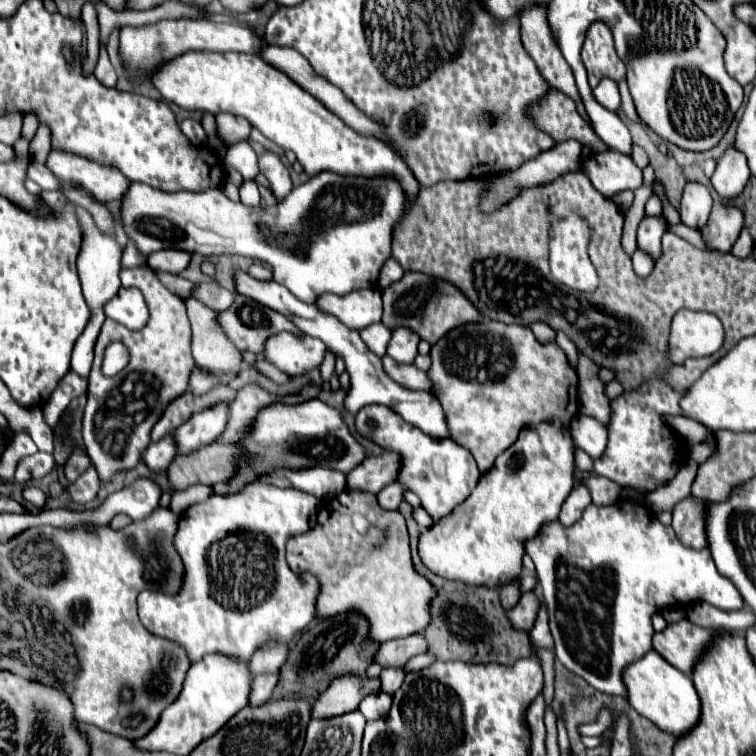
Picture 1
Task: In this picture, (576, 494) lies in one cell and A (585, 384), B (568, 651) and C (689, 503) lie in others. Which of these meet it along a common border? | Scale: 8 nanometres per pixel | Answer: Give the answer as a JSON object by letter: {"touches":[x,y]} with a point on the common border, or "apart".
{"A":"apart","B":{"touches":[575,521]},"C":"apart"}

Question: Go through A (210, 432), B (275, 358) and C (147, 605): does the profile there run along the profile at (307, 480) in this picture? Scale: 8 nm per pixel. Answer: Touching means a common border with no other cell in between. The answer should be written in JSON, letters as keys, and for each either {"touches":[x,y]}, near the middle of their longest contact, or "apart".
{"A":"apart","B":"apart","C":{"touches":[308,493]}}

